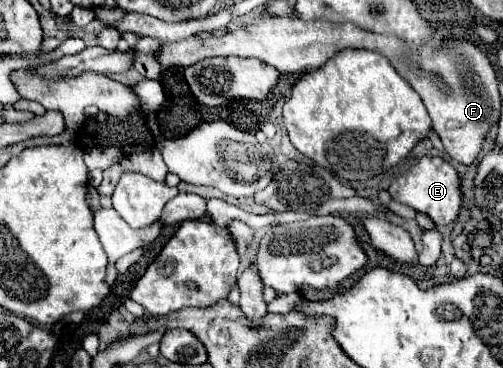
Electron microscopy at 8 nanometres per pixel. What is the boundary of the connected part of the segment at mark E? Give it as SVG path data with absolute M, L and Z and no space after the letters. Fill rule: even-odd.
M425 157L425 159L421 159L413 169L409 169L401 177L397 177L389 185L387 191L391 193L391 197L395 201L413 207L419 213L429 215L435 221L435 225L449 225L459 215L459 207L461 207L459 175L445 159L439 159L439 157Z

